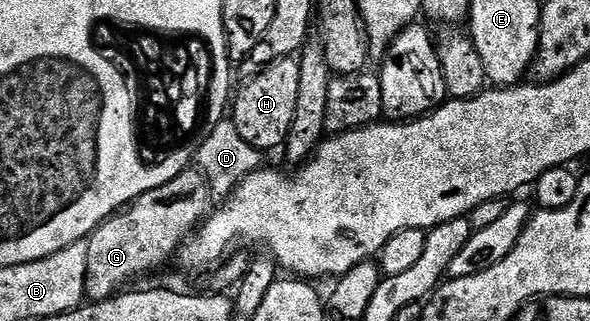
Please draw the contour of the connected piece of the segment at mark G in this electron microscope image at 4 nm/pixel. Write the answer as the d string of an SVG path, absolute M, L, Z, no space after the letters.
M196 167L180 172L171 182L147 190L124 210L102 222L87 237L87 282L85 295L90 301L110 300L132 280L161 268L178 255L179 249L210 211L211 195L207 177Z

